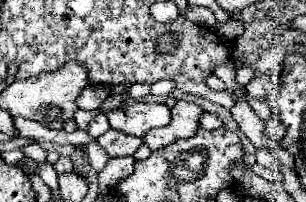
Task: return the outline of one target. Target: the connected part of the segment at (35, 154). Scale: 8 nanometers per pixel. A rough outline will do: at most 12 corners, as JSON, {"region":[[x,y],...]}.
{"region":[[39,144],[21,148],[25,156],[37,164],[46,161],[47,153]]}

